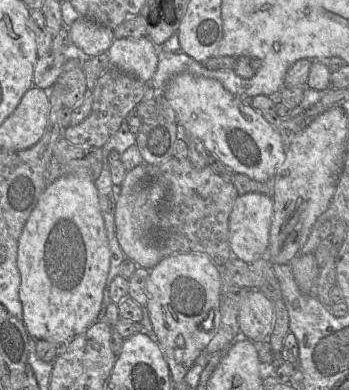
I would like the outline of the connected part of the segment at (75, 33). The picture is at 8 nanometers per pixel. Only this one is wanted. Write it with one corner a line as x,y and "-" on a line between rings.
79,17
68,29
71,42
89,57
107,52
115,39
113,29
84,17

